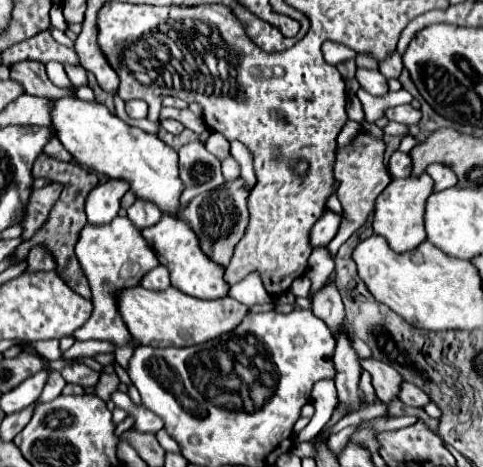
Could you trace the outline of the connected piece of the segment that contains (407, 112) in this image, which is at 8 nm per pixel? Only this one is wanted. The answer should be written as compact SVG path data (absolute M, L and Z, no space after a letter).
M398 105L398 107L392 107L386 111L386 117L390 121L396 121L396 123L404 123L404 125L414 125L420 121L422 113L418 109L414 109L412 105Z

